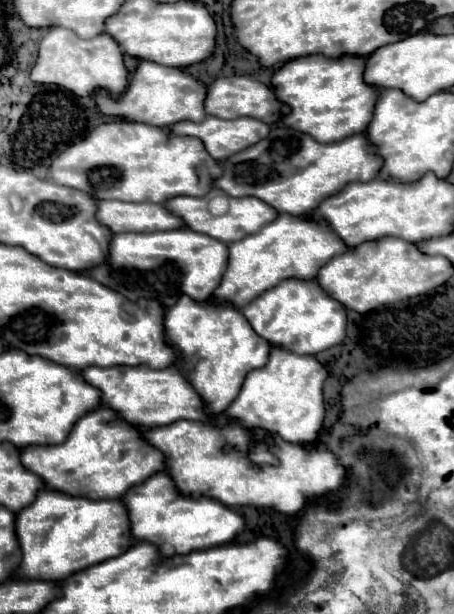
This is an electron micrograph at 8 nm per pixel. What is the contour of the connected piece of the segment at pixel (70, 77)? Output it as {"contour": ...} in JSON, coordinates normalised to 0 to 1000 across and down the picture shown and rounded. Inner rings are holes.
{"contour":[[[112,46],[108,55],[86,72],[81,104],[68,114],[68,130],[81,137],[121,137],[148,143],[165,156],[200,156],[209,147],[236,147],[258,156],[280,140],[284,114],[271,101],[271,85],[253,62],[240,55],[218,55],[209,62],[183,65],[161,49]]]}

